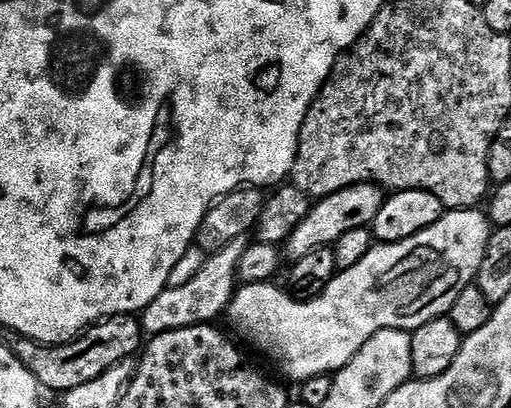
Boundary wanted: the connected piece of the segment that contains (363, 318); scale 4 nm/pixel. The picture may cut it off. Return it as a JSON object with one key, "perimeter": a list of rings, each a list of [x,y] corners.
{"perimeter":[[[483,209],[449,210],[434,224],[430,224],[430,228],[418,232],[418,236],[410,236],[410,240],[402,240],[401,242],[381,242],[373,245],[372,250],[366,252],[366,256],[362,256],[362,260],[358,260],[358,264],[354,264],[354,268],[346,268],[345,270],[339,271],[336,277],[330,280],[330,284],[320,293],[320,297],[318,298],[297,300],[292,297],[287,289],[281,288],[281,290],[279,290],[276,284],[272,282],[241,285],[232,296],[232,302],[226,311],[226,319],[228,318],[229,324],[232,325],[250,345],[257,346],[270,361],[276,362],[277,368],[280,369],[293,384],[299,384],[306,380],[310,380],[314,376],[322,376],[323,374],[335,375],[336,371],[341,370],[341,368],[362,348],[362,344],[366,344],[366,340],[370,340],[370,336],[374,336],[379,330],[407,330],[411,332],[418,328],[422,328],[422,324],[426,324],[429,320],[445,317],[448,310],[454,304],[454,300],[458,300],[458,295],[461,294],[466,287],[475,283],[476,276],[482,268],[484,254],[488,251],[488,241],[490,240],[493,229],[494,227],[492,223],[488,221],[488,215]]]}

